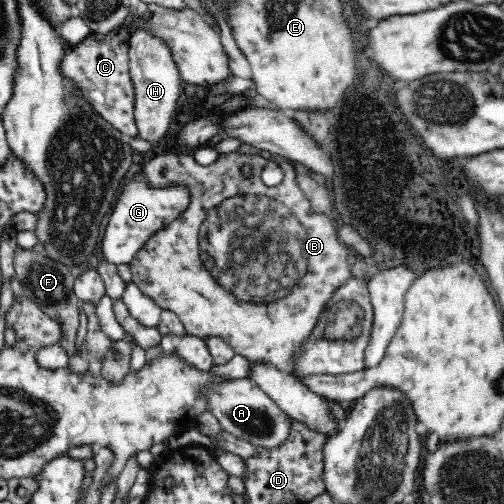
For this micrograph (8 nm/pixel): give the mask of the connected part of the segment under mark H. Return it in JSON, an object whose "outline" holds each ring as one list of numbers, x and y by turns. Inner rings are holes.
{"outline":[[138,29,131,34,129,73,135,90,134,114,138,134,150,142,153,150,167,140,170,122,175,116,176,100,180,98,181,76,166,44,146,29]]}

